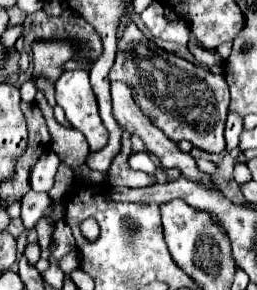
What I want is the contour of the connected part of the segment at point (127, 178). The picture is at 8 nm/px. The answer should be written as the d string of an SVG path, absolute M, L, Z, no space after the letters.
M123 134L123 148L121 152L115 156L111 168L109 168L109 184L111 186L133 186L133 188L145 188L151 184L157 184L157 178L153 174L143 174L143 172L135 172L129 168L127 158L131 154L131 142L129 142L131 134Z

